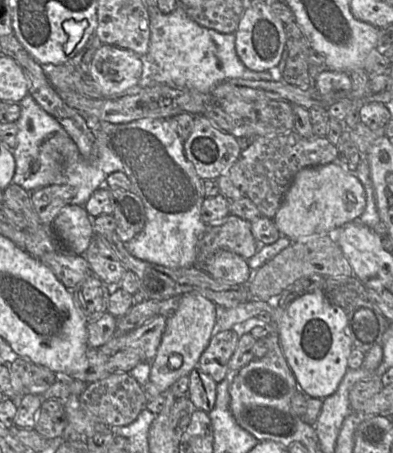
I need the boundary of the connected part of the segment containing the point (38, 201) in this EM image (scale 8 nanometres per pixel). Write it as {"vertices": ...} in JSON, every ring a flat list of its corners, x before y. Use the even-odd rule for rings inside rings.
{"vertices":[[55,183,30,193,31,202,41,224,52,225,61,209,72,203,74,189,64,183]]}

